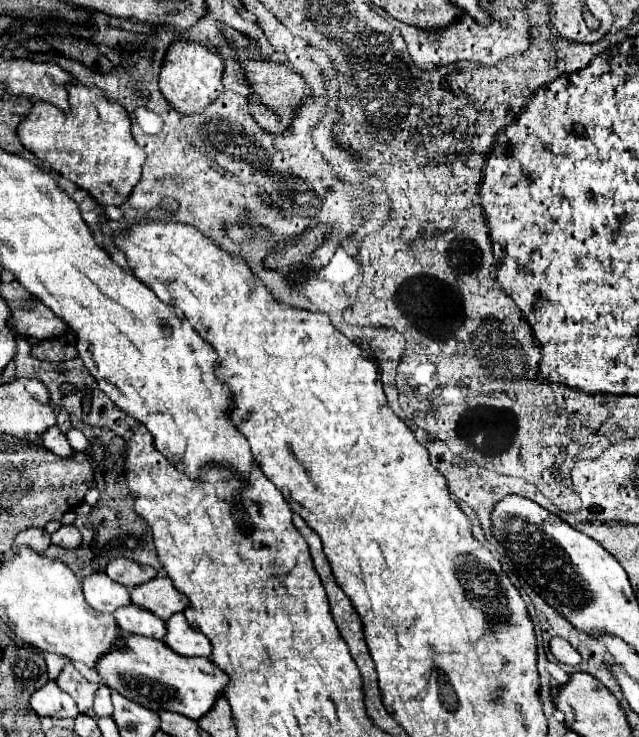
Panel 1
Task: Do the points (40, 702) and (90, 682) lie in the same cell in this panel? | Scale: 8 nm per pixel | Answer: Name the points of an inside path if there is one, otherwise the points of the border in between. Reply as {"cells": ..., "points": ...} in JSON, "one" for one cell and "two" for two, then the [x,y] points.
{"cells":"two","points":[[55,680],[56,684],[58,685],[58,688],[66,692],[66,694],[69,694],[75,700],[75,703],[77,704],[79,710],[79,714]]}

